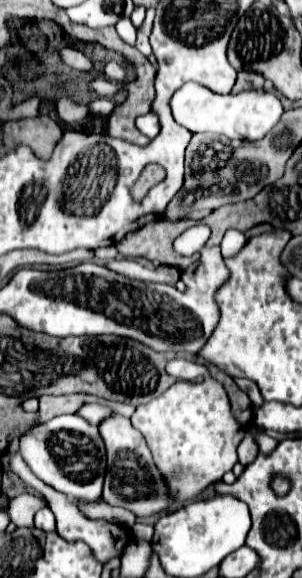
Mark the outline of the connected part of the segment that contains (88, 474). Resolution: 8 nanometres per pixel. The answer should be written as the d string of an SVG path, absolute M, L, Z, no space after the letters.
M58 415L44 425L36 425L20 437L18 451L38 479L70 499L96 501L102 497L106 451L98 427L90 425L86 419L78 415Z

